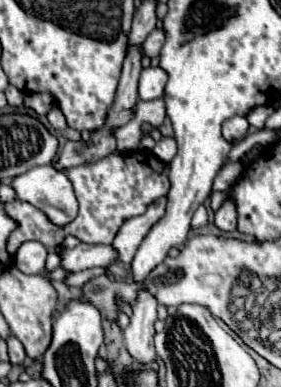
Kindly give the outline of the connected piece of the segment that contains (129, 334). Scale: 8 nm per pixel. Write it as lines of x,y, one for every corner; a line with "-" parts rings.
140,291
138,303
132,305
130,325
124,329
124,345
128,353
142,365
150,365
156,359
154,349
154,321
156,321
156,299

